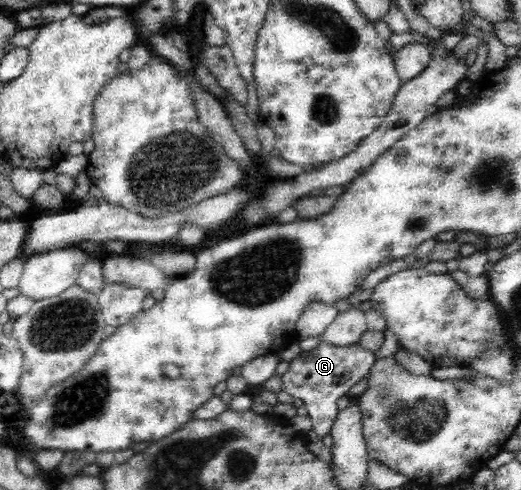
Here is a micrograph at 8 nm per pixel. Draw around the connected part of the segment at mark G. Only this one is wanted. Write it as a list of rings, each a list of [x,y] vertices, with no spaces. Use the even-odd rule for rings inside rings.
[[[327,342],[313,344],[309,351],[301,351],[297,358],[289,361],[289,369],[282,378],[282,390],[293,398],[300,398],[312,420],[312,429],[321,439],[330,434],[339,407],[337,400],[348,394],[348,390],[361,382],[375,366],[376,353],[365,348],[362,343],[346,347],[331,345]]]

